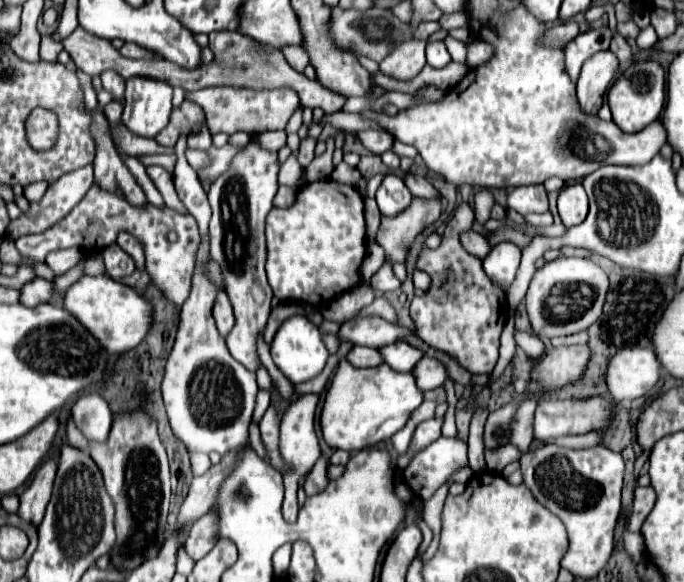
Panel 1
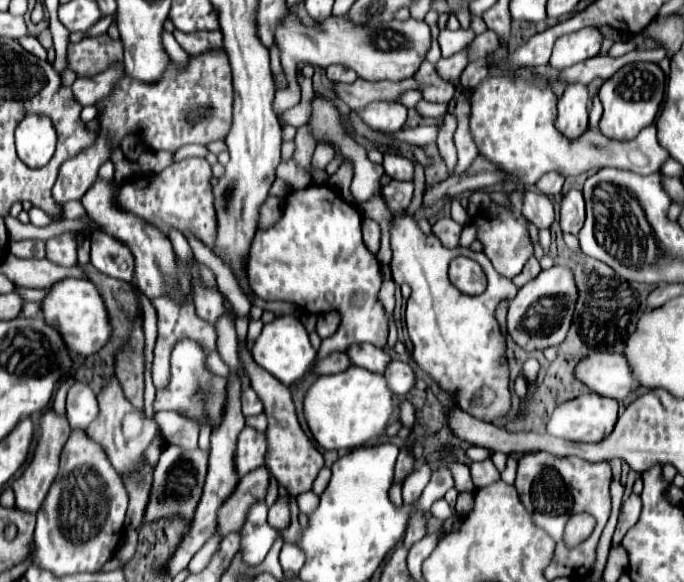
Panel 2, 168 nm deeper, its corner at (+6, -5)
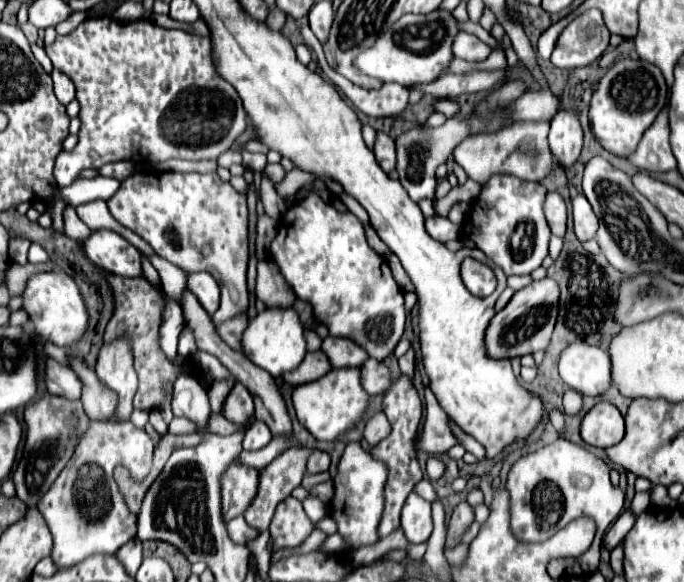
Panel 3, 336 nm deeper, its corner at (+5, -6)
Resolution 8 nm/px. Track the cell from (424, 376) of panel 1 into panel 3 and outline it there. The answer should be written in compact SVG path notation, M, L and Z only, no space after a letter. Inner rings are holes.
M369 358L365 368L361 368L361 374L363 374L365 390L371 396L385 394L391 388L391 370L383 362L379 362L379 360Z

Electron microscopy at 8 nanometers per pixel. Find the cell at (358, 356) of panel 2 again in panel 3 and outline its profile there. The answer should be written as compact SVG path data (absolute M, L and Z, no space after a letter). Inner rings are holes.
M327 336L323 340L321 350L325 354L329 354L329 362L333 364L333 368L349 368L349 366L359 368L369 358L369 354L363 348L359 348L359 344L355 344L353 340L347 340L347 338Z

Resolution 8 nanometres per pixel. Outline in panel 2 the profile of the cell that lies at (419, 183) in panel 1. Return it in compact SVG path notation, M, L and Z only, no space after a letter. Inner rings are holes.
M384 153L384 171L396 181L408 181L414 177L412 161L406 157L400 157L396 153Z

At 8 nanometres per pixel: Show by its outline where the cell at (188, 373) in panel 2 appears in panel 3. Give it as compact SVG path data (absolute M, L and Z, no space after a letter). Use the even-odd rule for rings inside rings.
M184 327L178 341L178 354L181 356L193 356L197 351L194 336L189 328Z

